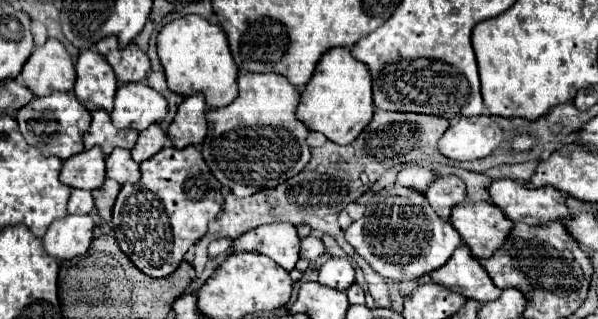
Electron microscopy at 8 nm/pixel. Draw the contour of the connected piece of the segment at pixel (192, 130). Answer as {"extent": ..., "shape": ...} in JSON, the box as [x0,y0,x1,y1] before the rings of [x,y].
{"extent":[169,94,207,148],"shape":[[[201,94],[187,96],[169,124],[169,138],[173,140],[175,148],[185,148],[191,144],[201,144],[207,134],[207,122],[205,122],[205,98]]]}

